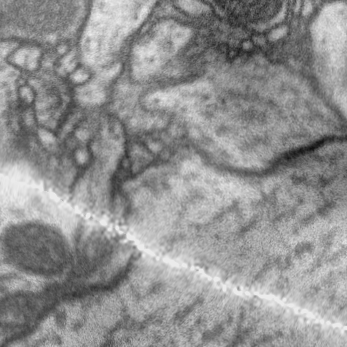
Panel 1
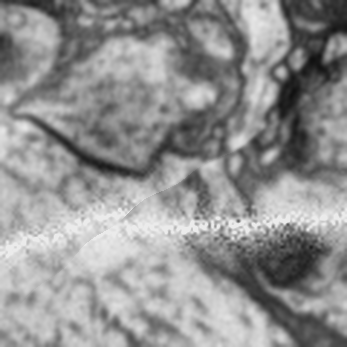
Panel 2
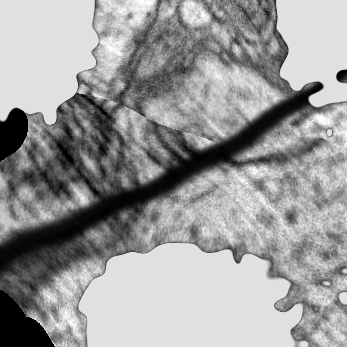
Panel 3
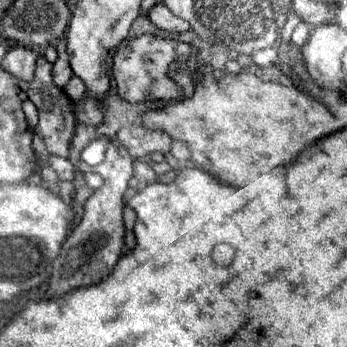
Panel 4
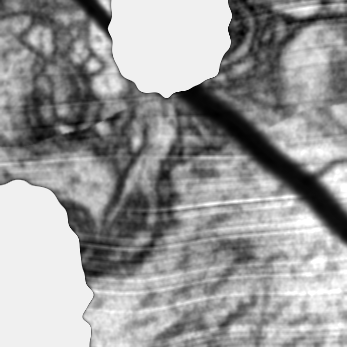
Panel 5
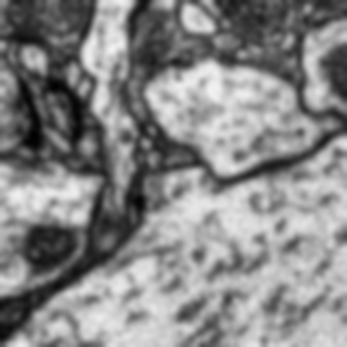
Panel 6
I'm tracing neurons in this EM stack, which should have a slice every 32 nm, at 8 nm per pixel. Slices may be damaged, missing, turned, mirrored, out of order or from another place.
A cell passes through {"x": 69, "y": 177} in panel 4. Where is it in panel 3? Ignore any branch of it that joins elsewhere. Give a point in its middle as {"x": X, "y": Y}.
{"x": 91, "y": 164}

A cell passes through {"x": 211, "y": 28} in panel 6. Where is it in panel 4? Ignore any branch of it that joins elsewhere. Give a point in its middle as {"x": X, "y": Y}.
{"x": 160, "y": 16}

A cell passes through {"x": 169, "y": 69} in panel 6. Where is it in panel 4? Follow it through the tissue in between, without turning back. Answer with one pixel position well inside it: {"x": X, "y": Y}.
{"x": 243, "y": 131}

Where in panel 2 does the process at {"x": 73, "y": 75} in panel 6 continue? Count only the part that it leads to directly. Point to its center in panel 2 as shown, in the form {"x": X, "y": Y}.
{"x": 298, "y": 57}

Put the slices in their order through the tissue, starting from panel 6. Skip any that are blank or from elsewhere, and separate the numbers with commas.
6, 3, 2, 5, 1, 4

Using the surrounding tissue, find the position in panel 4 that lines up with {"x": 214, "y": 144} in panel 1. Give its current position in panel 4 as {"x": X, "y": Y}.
{"x": 218, "y": 167}

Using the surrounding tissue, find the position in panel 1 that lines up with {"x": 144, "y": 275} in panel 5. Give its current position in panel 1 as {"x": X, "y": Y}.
{"x": 120, "y": 297}

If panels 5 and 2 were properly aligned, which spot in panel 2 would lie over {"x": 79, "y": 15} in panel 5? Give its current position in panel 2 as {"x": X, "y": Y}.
{"x": 301, "y": 20}

